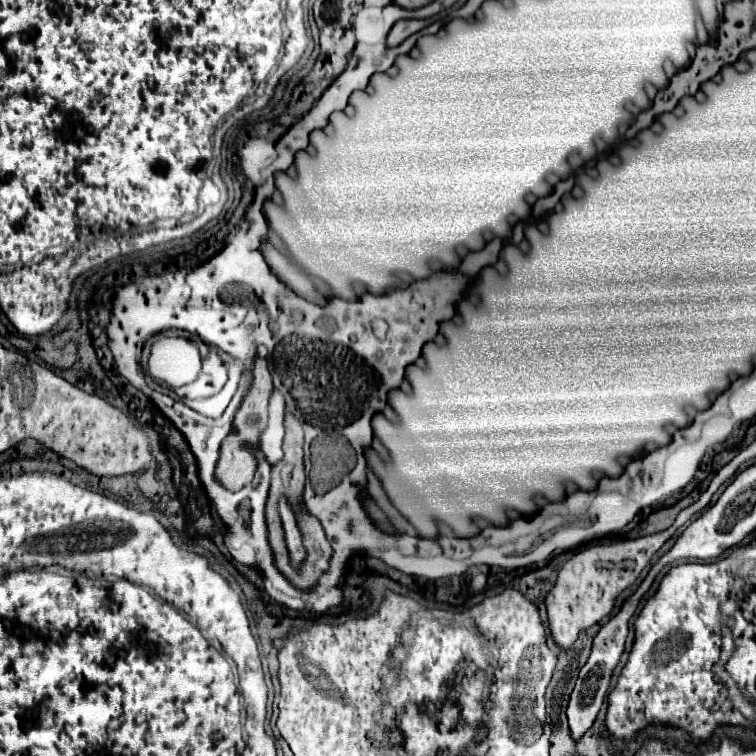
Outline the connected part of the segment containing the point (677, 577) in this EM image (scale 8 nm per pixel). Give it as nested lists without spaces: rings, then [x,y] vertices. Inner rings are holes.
[[[727,557],[723,561],[717,561],[717,563],[685,563],[685,565],[679,565],[679,567],[673,567],[661,581],[659,585],[659,591],[645,603],[643,611],[639,613],[637,621],[635,621],[635,643],[633,643],[633,649],[631,649],[631,655],[629,655],[629,661],[627,665],[623,667],[621,671],[621,677],[619,677],[619,683],[617,687],[609,693],[609,707],[607,707],[607,719],[605,719],[605,725],[607,729],[621,737],[621,739],[631,739],[639,729],[643,729],[645,725],[677,725],[677,727],[685,727],[691,731],[695,743],[697,741],[705,742],[712,738],[714,731],[719,725],[729,724],[729,725],[740,725],[737,723],[744,723],[743,718],[737,716],[737,710],[728,704],[728,702],[723,701],[721,709],[717,712],[710,711],[711,707],[717,703],[717,699],[721,699],[721,691],[725,689],[725,685],[715,677],[715,671],[713,667],[721,663],[721,645],[723,645],[723,633],[721,629],[725,627],[725,619],[727,615],[723,615],[721,611],[721,605],[729,599],[729,593],[733,591],[733,583],[739,579],[739,557]]]

